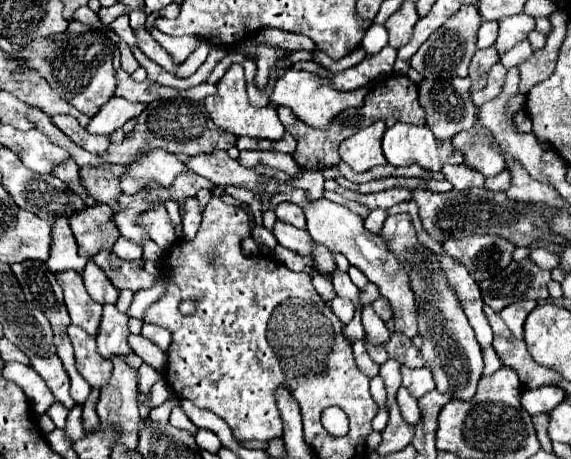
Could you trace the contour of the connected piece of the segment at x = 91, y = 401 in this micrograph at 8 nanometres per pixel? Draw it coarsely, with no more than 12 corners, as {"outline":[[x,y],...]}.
{"outline":[[93,389],[83,405],[85,433],[100,425],[96,413],[99,393]]}

